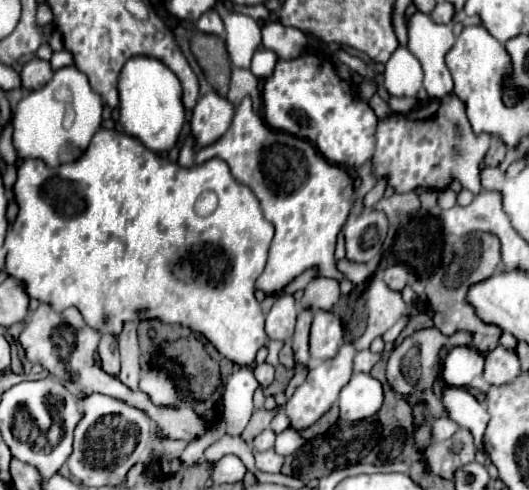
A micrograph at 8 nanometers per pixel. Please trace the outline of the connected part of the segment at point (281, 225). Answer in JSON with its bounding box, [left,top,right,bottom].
[195,97,355,291]

